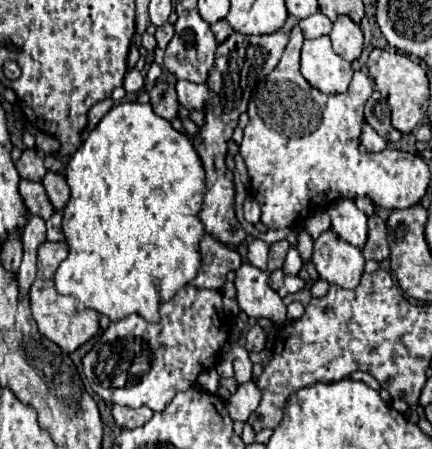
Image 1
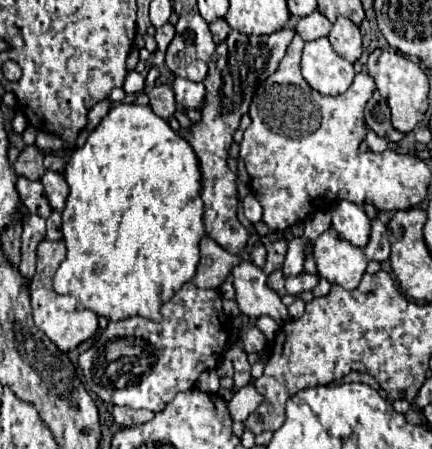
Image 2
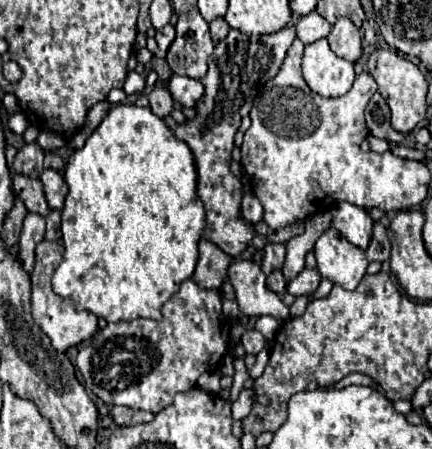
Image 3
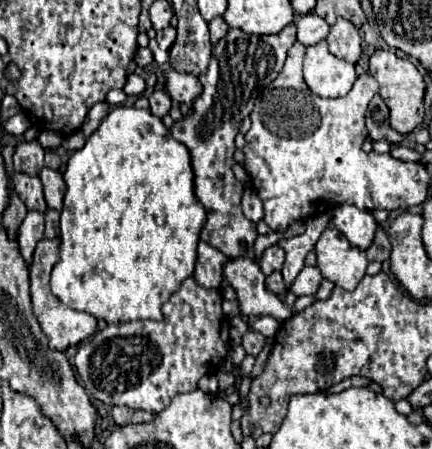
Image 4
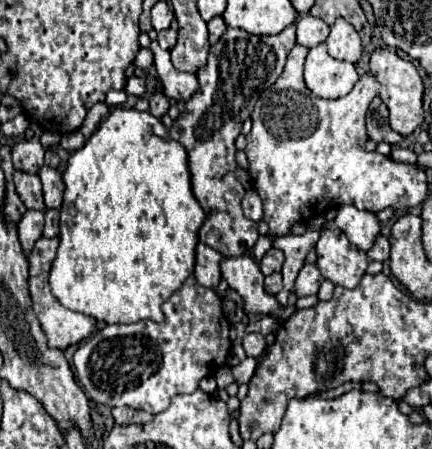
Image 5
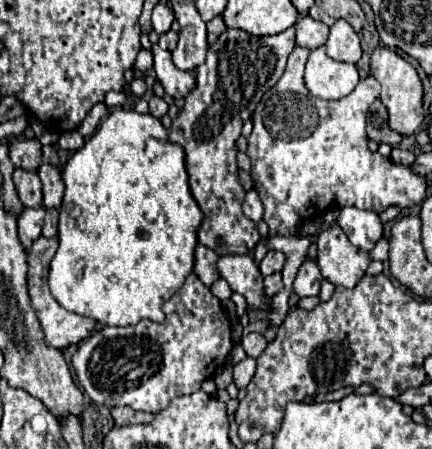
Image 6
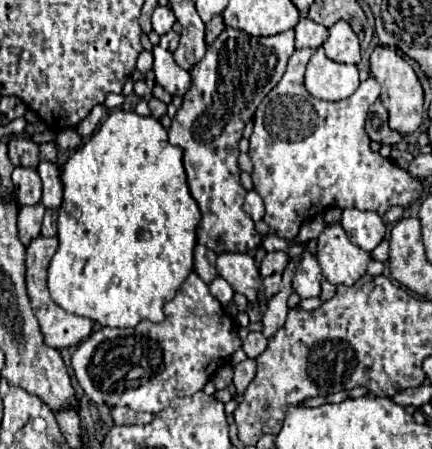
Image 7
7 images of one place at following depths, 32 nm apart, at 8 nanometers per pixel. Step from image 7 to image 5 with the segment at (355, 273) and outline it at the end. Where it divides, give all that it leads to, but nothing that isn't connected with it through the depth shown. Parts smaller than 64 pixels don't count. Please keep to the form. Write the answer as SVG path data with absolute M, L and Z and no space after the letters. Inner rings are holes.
M336 226L322 230L320 240L316 242L318 268L322 276L338 286L356 288L360 278L366 274L368 256L364 250L352 246L344 232Z

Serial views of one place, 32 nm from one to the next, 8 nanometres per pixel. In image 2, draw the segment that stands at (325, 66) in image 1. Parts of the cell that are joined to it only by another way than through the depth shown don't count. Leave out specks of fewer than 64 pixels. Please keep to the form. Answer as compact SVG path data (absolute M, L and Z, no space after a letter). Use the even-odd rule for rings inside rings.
M318 38L304 44L302 76L312 90L324 96L338 96L352 86L354 68L332 50L328 38Z

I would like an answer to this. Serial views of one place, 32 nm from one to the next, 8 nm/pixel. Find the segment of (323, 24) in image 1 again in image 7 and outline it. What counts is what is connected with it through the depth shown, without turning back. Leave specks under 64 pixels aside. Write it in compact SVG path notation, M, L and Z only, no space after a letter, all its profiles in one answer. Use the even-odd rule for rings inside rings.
M310 18L298 22L296 30L296 48L318 48L328 38L328 30Z

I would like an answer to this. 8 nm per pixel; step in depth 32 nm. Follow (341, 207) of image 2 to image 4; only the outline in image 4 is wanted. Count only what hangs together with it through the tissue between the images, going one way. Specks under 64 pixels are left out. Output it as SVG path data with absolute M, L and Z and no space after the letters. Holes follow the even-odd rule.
M350 204L338 206L334 210L332 222L348 238L348 242L358 246L360 250L370 248L378 228L378 222L368 210L358 210L356 206L350 206Z

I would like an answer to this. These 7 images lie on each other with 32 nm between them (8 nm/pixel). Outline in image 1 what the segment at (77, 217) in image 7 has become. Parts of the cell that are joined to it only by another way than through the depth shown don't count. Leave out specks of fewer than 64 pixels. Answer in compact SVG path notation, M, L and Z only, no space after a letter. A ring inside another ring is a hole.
M120 102L114 104L112 110L98 122L98 126L90 132L86 142L70 156L68 160L68 174L66 182L70 186L70 200L62 212L62 232L68 244L68 258L60 264L60 268L54 274L54 286L60 294L74 296L78 302L78 308L90 308L96 310L98 314L108 316L112 322L122 320L130 314L140 314L148 322L158 322L160 320L160 306L168 302L184 284L192 282L198 268L200 268L200 252L198 252L198 242L204 236L204 224L200 222L200 210L202 210L202 196L204 196L204 168L202 162L188 140L186 134L176 132L168 120L156 116L152 112L150 104L138 104L138 102Z

